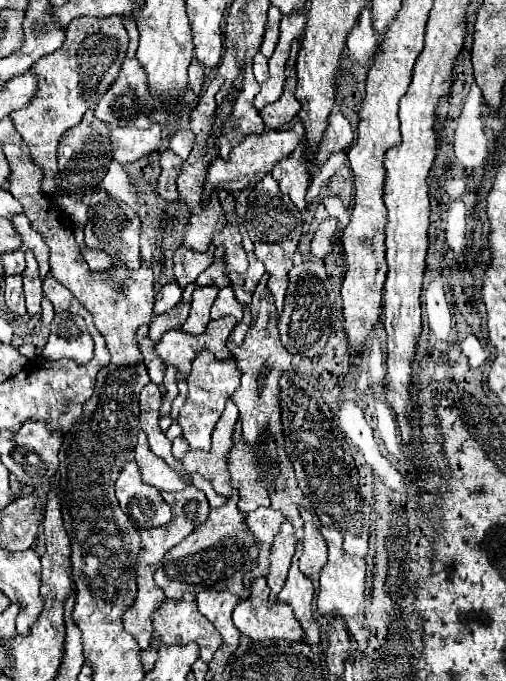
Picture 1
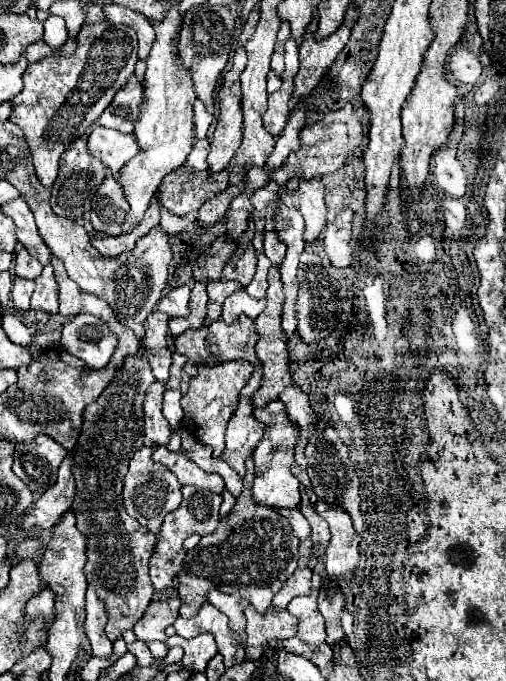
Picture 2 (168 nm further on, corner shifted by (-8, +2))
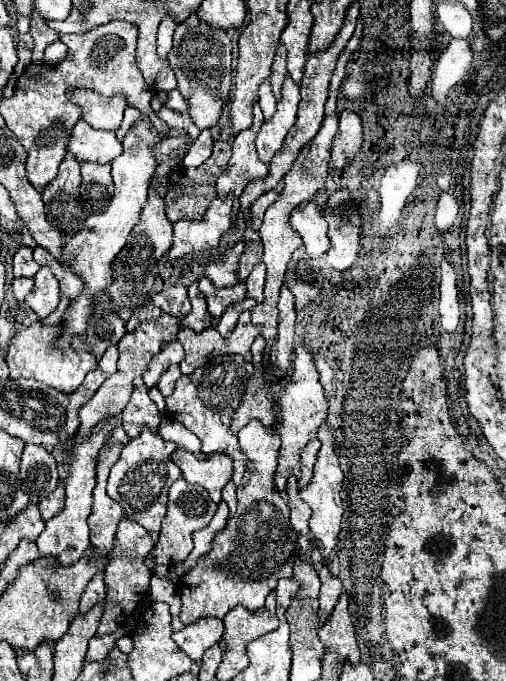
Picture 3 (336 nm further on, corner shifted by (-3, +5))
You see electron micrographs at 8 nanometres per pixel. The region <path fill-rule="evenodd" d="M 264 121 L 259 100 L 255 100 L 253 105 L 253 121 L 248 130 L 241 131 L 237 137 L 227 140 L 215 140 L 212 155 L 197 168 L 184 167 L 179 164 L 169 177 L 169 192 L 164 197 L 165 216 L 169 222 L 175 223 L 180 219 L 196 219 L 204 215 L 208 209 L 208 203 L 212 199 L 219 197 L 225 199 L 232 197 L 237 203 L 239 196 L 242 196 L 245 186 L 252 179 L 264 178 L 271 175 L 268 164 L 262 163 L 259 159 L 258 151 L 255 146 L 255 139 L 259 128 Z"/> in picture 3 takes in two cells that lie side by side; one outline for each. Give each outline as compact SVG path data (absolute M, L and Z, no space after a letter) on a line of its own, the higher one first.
M255 100L251 127L248 127L248 130L241 131L237 137L231 139L232 154L229 158L228 167L221 173L216 182L217 197L220 199L232 197L234 202L237 203L245 186L252 179L271 175L268 164L262 163L262 159L259 159L255 146L255 139L263 121L264 115L259 100Z
M215 140L212 155L200 167L184 167L181 163L174 168L169 177L169 192L164 197L165 216L169 222L175 223L180 219L196 219L196 217L204 215L204 211L208 209L208 203L217 198L216 182L221 173L227 169L231 154L231 141Z

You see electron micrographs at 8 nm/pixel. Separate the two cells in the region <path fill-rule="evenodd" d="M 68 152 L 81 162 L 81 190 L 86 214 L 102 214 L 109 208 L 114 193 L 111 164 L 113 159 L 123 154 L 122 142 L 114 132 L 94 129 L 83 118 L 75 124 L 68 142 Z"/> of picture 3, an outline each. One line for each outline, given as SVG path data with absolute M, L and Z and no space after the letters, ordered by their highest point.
M81 118L69 138L68 152L79 162L107 164L123 154L123 145L114 132L94 129Z
M81 162L81 190L86 214L102 214L114 193L111 164Z

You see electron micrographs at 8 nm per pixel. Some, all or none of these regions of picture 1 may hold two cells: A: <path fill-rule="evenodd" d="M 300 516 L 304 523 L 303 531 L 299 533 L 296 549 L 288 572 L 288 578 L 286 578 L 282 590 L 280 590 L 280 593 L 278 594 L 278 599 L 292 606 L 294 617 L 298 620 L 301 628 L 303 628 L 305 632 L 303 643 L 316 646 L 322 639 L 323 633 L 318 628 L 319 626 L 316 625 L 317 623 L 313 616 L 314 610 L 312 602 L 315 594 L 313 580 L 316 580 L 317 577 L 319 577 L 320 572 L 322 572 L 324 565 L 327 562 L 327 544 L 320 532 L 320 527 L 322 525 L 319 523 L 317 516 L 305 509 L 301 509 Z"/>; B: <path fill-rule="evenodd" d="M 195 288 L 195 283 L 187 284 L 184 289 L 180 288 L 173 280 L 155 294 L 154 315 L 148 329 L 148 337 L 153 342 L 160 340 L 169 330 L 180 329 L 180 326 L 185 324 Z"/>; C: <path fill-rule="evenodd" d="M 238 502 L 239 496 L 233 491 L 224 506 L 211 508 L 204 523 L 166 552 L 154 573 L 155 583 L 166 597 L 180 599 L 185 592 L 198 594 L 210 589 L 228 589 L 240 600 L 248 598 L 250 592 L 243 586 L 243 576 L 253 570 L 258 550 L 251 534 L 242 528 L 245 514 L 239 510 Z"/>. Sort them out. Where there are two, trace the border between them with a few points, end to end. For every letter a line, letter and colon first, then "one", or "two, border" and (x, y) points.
A: two, border (300, 537), (303, 551), (298, 559), (298, 568), (313, 579)
B: two, border (183, 289), (181, 298), (173, 307), (168, 311), (154, 314)
C: one

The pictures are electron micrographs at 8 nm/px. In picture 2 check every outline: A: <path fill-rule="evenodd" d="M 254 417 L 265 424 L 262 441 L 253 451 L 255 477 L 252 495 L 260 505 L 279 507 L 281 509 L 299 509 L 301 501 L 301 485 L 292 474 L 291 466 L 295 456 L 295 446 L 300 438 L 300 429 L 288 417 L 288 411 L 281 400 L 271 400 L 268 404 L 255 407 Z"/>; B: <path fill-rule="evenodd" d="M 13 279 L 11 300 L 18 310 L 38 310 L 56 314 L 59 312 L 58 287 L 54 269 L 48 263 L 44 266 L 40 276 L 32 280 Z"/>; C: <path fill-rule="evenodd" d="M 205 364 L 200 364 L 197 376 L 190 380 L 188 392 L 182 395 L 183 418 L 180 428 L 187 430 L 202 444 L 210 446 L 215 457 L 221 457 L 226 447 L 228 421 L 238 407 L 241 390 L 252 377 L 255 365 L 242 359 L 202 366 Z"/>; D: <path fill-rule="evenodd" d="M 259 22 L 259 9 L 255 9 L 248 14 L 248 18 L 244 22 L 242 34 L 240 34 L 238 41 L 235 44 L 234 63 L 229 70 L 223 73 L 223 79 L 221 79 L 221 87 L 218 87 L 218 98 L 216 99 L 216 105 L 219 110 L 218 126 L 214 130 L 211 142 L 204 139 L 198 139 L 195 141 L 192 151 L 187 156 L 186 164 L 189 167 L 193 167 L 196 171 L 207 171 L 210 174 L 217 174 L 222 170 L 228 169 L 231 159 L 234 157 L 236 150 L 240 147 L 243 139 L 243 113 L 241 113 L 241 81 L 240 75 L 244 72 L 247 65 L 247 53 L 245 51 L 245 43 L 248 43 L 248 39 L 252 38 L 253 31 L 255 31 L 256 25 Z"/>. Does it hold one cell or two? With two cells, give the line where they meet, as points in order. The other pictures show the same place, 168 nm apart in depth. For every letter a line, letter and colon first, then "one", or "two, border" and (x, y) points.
A: one
B: two, border (33, 280), (34, 288), (30, 297), (31, 307)
C: one
D: two, border (211, 142), (206, 157), (207, 170)

